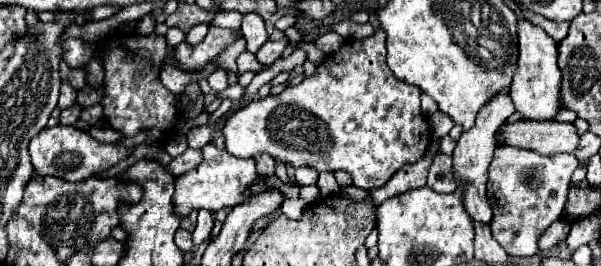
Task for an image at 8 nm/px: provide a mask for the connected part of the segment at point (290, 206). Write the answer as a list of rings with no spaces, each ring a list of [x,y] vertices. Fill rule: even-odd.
[[[286,198],[281,205],[281,212],[287,216],[287,218],[291,218],[291,220],[297,220],[301,214],[303,214],[303,210],[308,206],[308,203],[305,202],[302,198],[298,199],[288,199]]]

